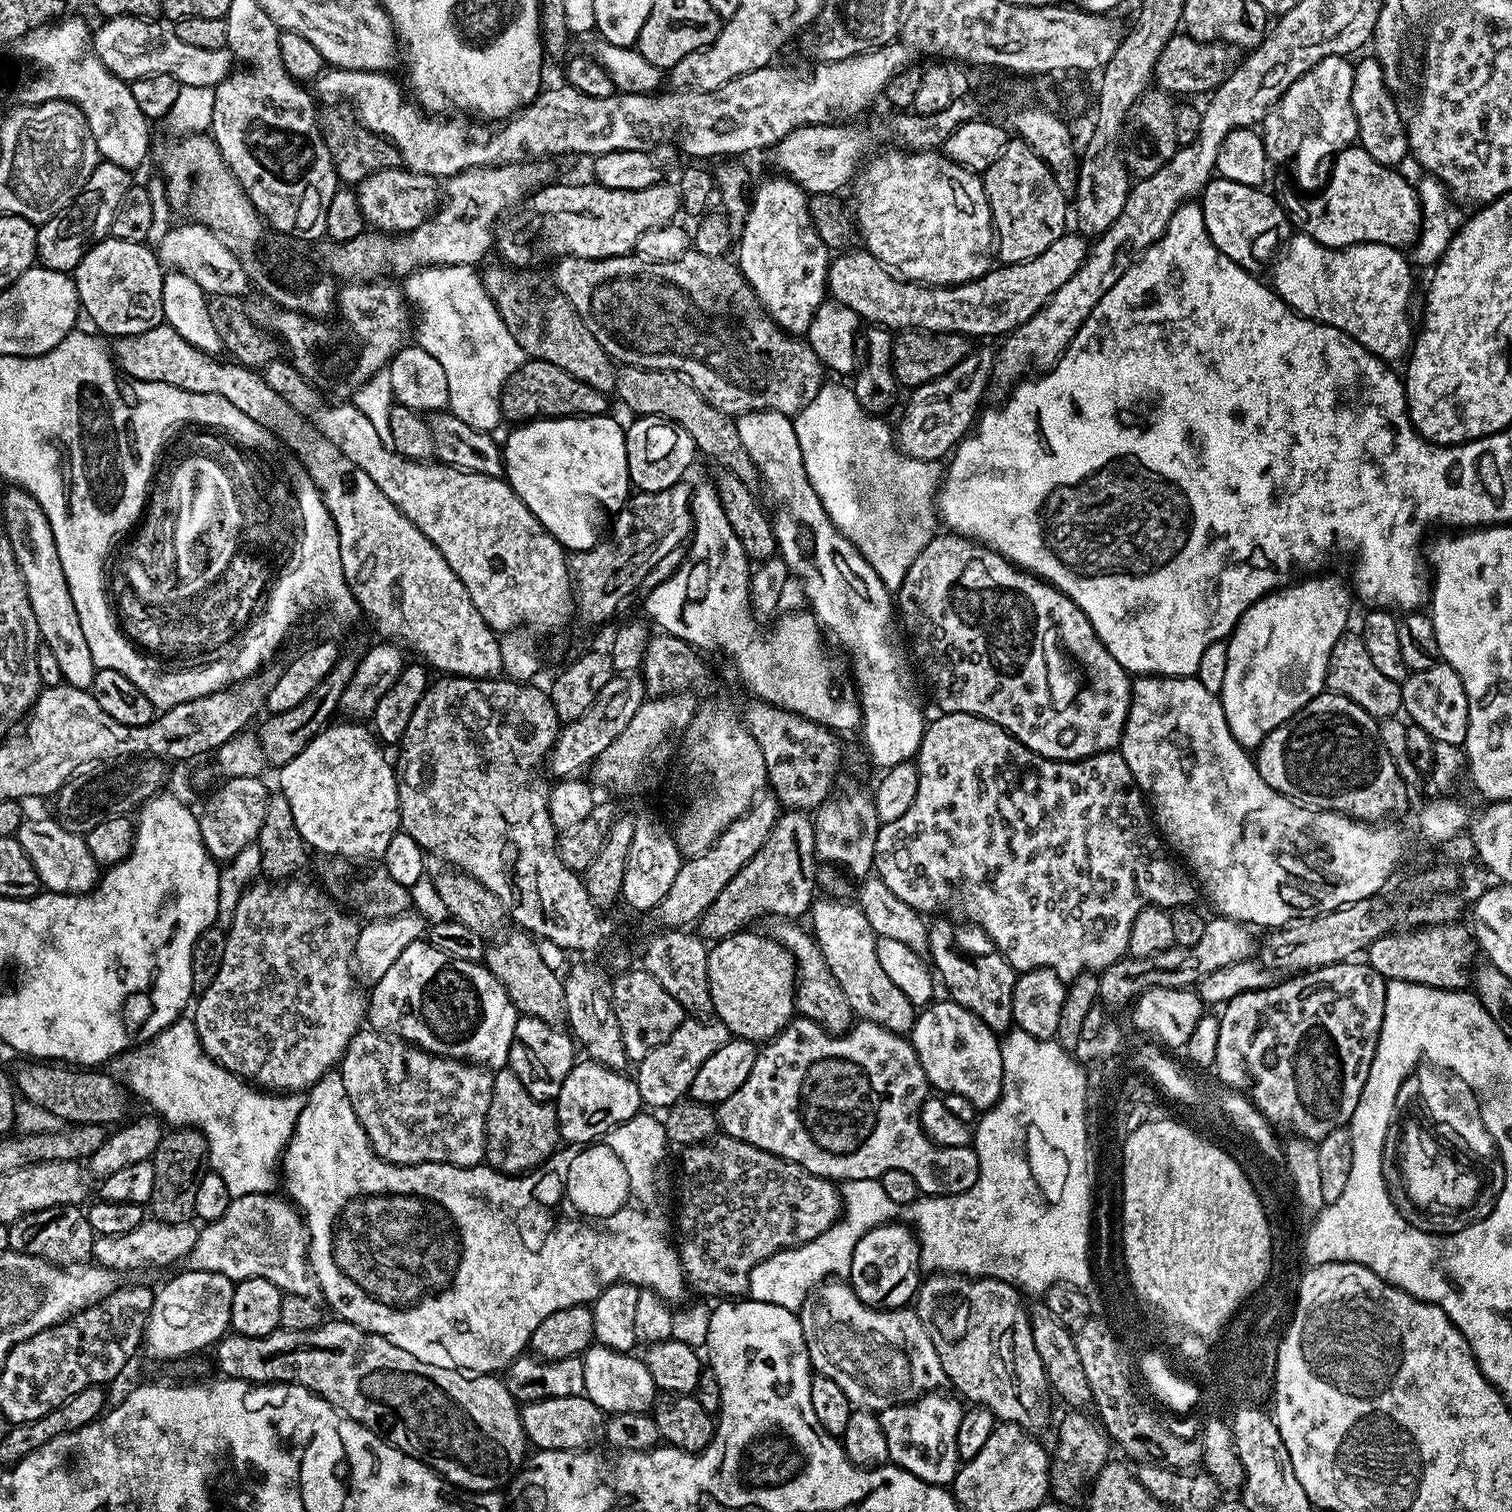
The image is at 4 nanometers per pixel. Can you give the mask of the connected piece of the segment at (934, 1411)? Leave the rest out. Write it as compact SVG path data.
M940 1390L925 1392L911 1404L896 1404L878 1415L882 1434L886 1434L889 1461L897 1468L914 1474L919 1480L925 1480L927 1484L948 1486L955 1478L958 1467L958 1422L962 1422L965 1409L960 1408L961 1401L955 1395L952 1397L944 1394Z

